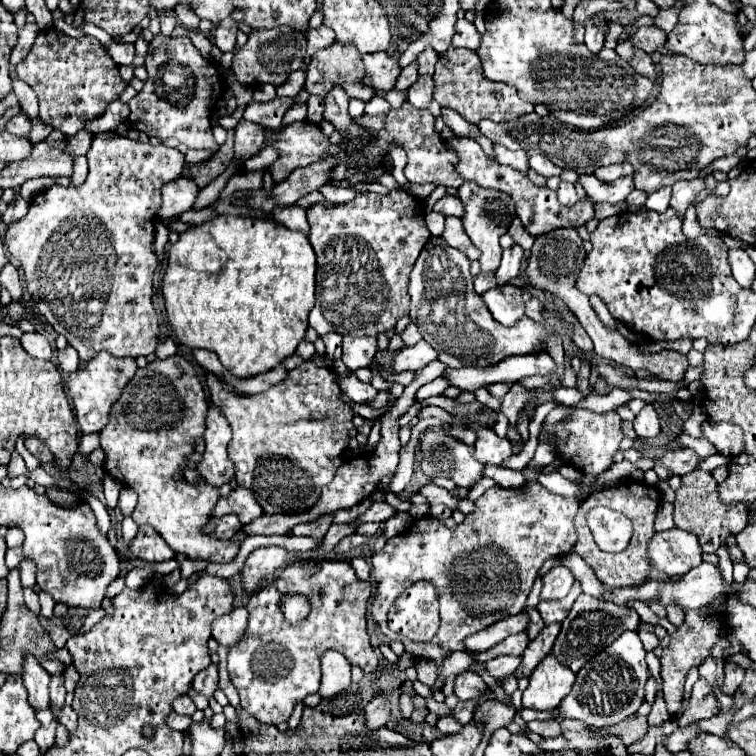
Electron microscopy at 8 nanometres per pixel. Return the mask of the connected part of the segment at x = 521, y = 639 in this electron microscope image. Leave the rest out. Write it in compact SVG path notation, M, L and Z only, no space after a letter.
M526 632L512 634L512 636L508 636L506 640L498 642L494 648L484 650L484 652L478 652L478 654L474 654L472 658L478 660L478 662L488 662L488 660L492 660L492 658L496 658L496 656L502 656L502 654L520 656L520 654L526 650L528 642L530 642L530 640L528 640L528 634L526 634Z

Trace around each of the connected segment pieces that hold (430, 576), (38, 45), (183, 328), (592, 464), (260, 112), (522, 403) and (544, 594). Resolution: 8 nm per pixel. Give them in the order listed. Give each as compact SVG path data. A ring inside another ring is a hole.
M526 482L520 488L492 486L476 500L476 510L454 529L446 528L442 520L432 516L416 520L404 534L390 538L382 552L372 556L376 594L370 612L374 620L392 640L394 632L386 626L386 612L392 602L418 580L436 586L440 594L440 630L430 642L402 644L414 658L434 660L442 670L442 662L452 652L468 652L464 638L524 610L540 566L548 558L560 558L574 548L574 516L578 508L578 498L558 496L538 482Z
M54 28L38 34L28 56L16 66L16 74L38 94L40 118L64 134L76 134L88 120L102 116L106 106L126 88L118 66L96 38L72 38Z
M216 216L214 220L202 224L202 226L192 226L188 232L180 234L180 240L170 246L168 250L168 266L166 274L162 278L162 296L166 304L166 316L168 324L178 338L180 344L190 346L190 348L206 348L218 354L220 362L224 364L226 370L230 370L238 378L250 378L254 374L264 374L266 370L272 370L278 366L284 358L292 356L296 352L296 346L304 340L306 328L308 328L308 314L314 308L314 284L316 284L316 256L314 250L308 242L308 236L302 232L292 232L286 226L280 226L272 220L256 220L256 218L244 218L244 216Z
M578 408L573 411L568 422L558 422L554 426L554 434L548 436L546 432L540 432L540 442L552 444L556 456L564 460L568 466L574 466L576 470L584 474L602 474L604 470L610 468L612 456L616 454L620 440L624 438L622 428L620 428L620 416L618 412L606 412L606 414L596 414L584 408ZM576 460L576 464L572 464Z
M274 98L268 102L250 102L244 110L244 118L258 122L264 128L280 128L284 112L294 106L294 98Z
M520 382L512 384L512 390L504 396L502 406L500 406L500 412L508 418L510 428L516 424L518 412L522 412L532 398L534 398L534 390L528 390Z
M556 566L544 574L542 582L544 586L540 592L540 600L560 600L570 592L574 584L574 576L566 566Z

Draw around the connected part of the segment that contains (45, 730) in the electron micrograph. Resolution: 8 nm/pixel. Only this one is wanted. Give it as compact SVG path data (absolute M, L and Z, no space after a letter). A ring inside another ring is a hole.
M50 708L48 710L42 710L42 712L38 710L38 720L42 722L42 726L38 728L34 740L36 740L36 744L40 746L40 750L44 754L46 748L54 744L54 738L56 738L56 720L54 720Z

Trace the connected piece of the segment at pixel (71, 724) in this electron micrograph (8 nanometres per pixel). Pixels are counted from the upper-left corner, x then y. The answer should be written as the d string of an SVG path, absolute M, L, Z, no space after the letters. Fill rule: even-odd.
M64 706L64 708L62 708L62 710L58 710L56 714L58 714L60 724L64 724L70 732L74 732L74 730L76 730L76 726L78 726L78 714L76 714L70 706Z

